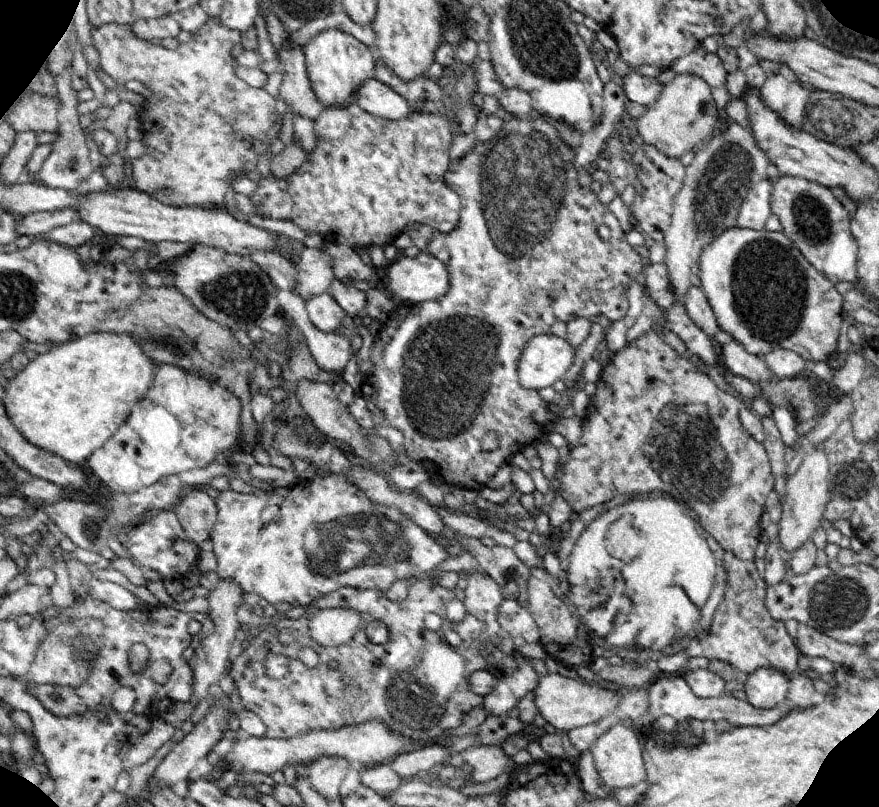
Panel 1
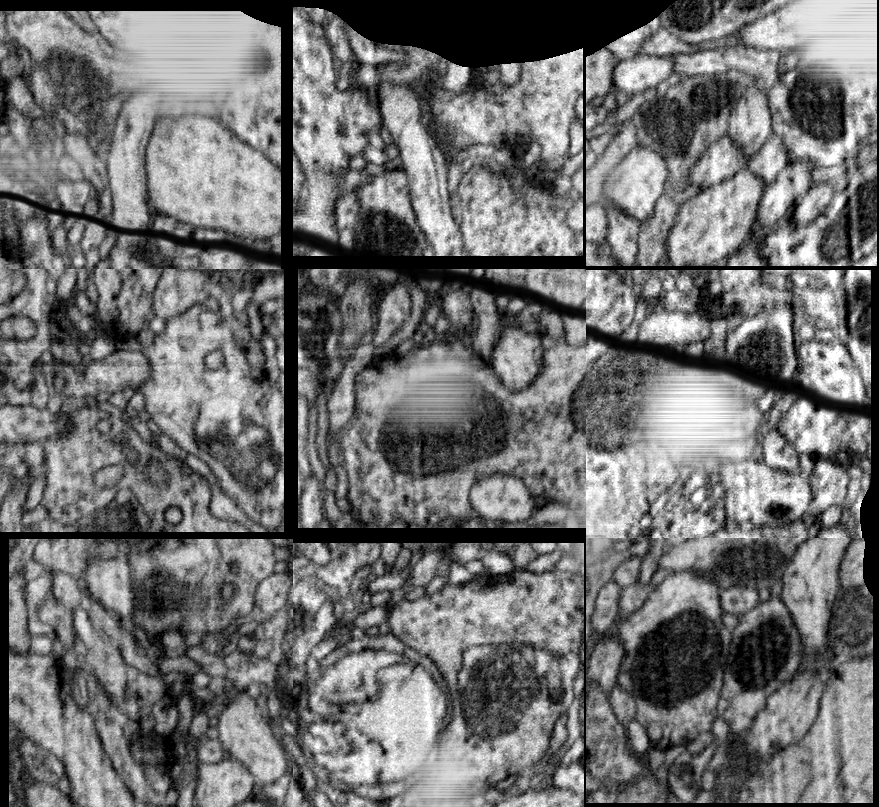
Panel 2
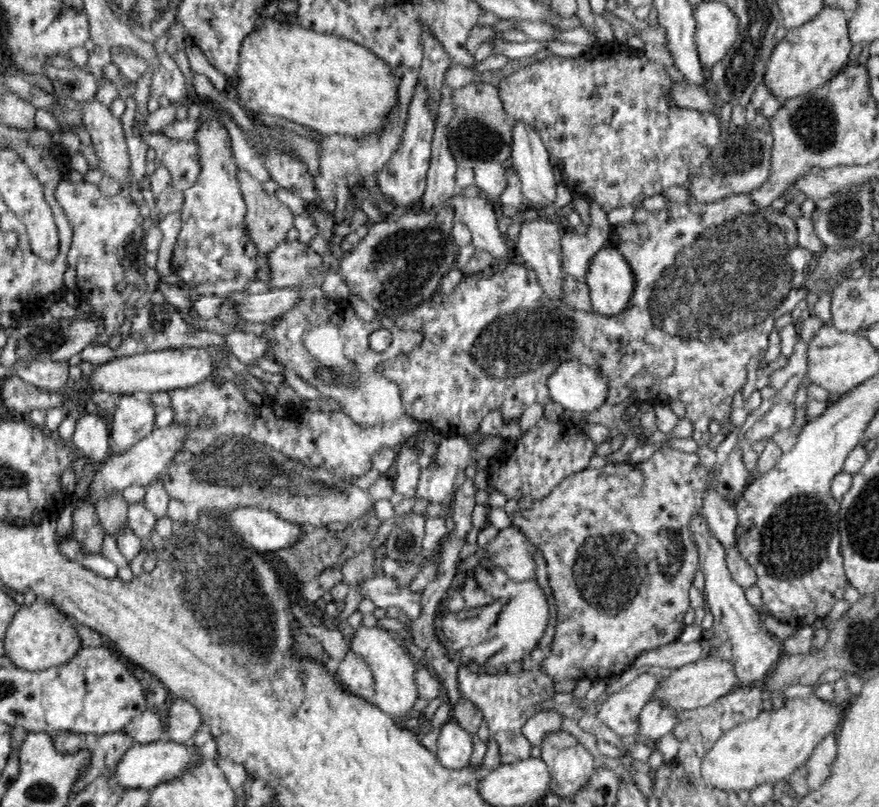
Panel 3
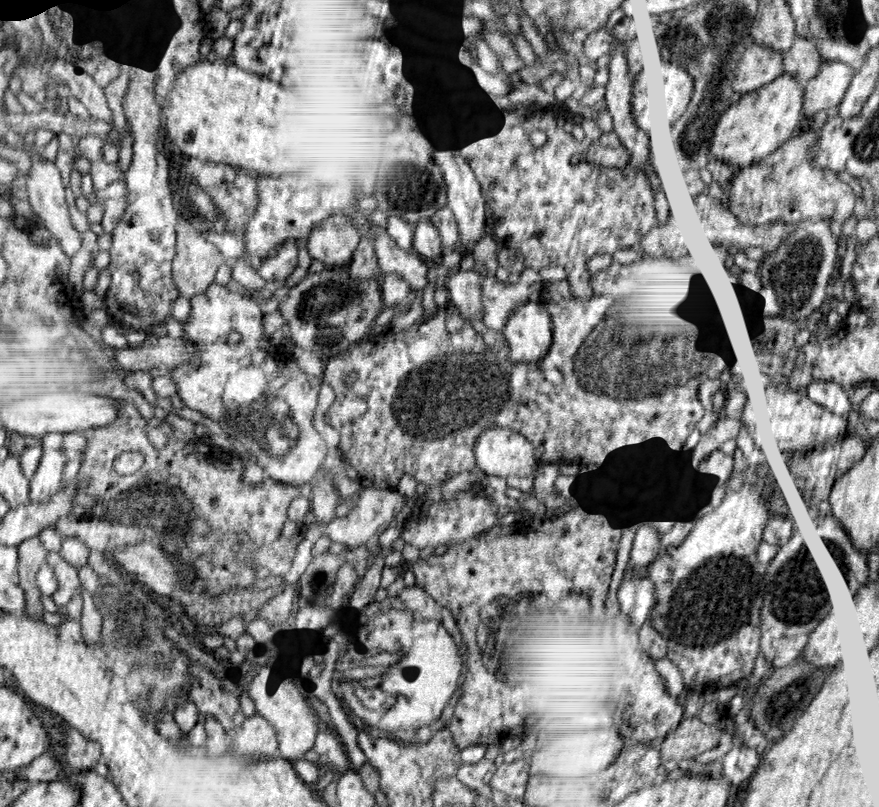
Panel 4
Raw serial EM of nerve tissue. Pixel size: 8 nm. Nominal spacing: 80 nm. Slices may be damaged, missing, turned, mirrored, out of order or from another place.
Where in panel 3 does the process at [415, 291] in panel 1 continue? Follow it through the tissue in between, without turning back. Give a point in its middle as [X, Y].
[611, 282]

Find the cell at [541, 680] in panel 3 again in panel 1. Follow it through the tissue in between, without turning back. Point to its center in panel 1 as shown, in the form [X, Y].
[743, 633]

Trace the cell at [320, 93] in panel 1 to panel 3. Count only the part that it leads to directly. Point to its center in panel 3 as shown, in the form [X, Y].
[716, 29]

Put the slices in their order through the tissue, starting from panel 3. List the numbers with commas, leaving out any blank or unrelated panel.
3, 4, 2, 1

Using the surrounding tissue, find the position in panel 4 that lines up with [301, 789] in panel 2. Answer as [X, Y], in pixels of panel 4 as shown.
[336, 746]

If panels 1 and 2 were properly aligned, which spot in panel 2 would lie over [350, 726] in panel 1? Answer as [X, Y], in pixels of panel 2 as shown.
[99, 550]

